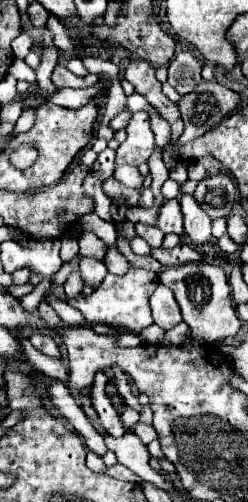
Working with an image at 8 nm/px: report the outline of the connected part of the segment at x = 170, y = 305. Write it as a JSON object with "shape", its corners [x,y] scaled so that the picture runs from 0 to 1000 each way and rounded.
{"shape":[[[637,566],[605,594],[621,643],[669,659],[734,639],[722,608],[702,594],[694,580],[653,566]]]}

